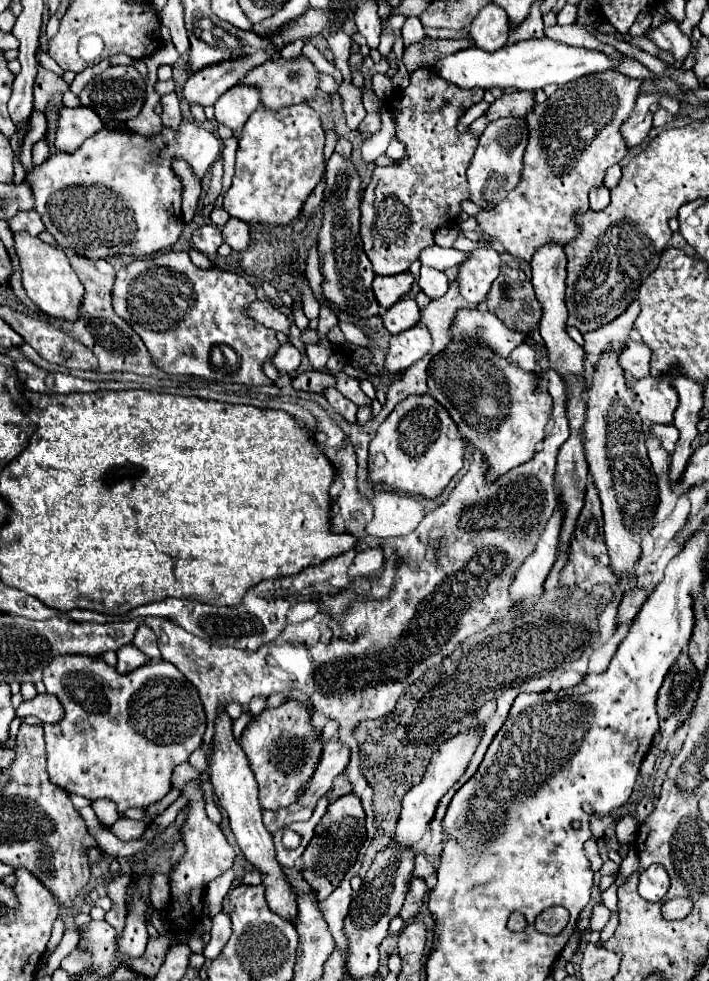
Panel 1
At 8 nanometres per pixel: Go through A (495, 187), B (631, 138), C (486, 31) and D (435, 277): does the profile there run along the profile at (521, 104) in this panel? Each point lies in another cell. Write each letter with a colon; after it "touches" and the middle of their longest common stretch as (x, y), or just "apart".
A: touches (506, 116)
B: apart
C: apart
D: apart

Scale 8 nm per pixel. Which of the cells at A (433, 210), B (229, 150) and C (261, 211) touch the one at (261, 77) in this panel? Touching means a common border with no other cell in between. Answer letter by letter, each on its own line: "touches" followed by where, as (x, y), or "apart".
A: apart
B: apart
C: touches (282, 108)

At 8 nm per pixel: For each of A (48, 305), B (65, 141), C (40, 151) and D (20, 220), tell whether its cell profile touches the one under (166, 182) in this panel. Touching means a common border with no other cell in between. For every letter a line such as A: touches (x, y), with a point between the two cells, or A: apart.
A: touches (63, 250)
B: touches (80, 144)
C: touches (43, 161)
D: touches (40, 218)

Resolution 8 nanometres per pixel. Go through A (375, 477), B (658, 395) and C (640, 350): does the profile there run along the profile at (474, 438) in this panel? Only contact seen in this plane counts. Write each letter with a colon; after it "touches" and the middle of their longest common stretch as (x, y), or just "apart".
A: touches (449, 414)
B: apart
C: apart

